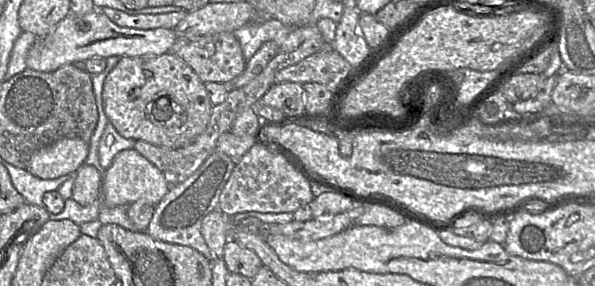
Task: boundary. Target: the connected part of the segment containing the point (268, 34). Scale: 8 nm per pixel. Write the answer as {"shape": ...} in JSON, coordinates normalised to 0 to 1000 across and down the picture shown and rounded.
{"shape":[[[450,66],[412,84],[392,119],[403,154],[412,210],[417,213],[445,147],[461,143],[471,157],[494,98],[499,94],[477,87],[464,66]]]}

